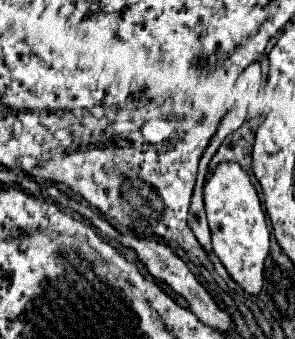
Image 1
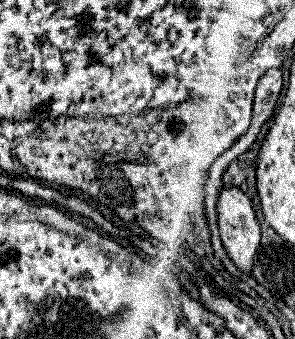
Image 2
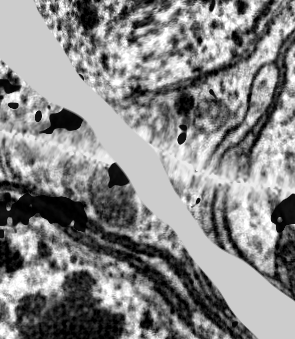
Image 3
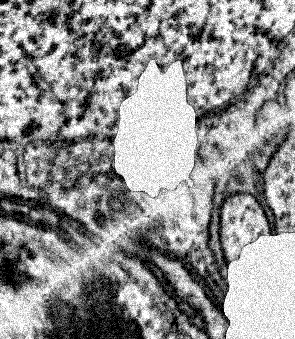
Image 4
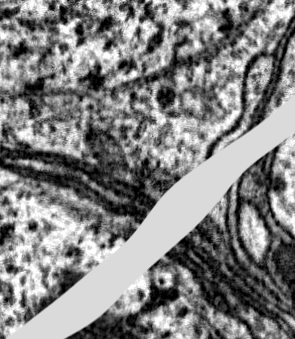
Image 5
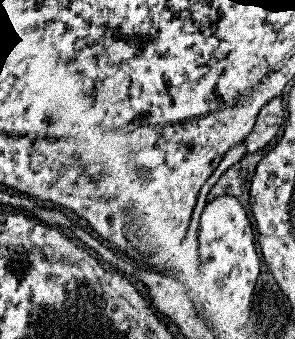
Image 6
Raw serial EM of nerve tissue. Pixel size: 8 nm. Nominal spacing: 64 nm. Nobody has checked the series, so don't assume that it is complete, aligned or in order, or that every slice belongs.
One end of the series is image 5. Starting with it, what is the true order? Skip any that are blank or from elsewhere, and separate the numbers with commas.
5, 2, 3, 4, 6, 1

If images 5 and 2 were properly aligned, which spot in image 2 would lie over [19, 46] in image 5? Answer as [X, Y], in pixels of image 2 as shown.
[31, 71]

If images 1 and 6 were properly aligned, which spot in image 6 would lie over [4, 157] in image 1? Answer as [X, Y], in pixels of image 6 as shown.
[10, 183]

